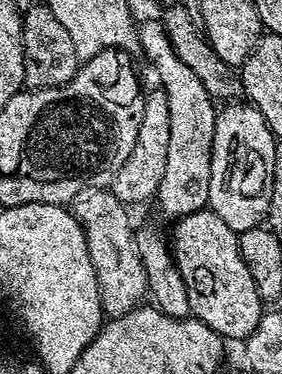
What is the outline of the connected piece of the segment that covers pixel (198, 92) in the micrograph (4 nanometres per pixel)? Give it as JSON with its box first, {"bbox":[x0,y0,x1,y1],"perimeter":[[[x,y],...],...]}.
{"bbox":[136,18,217,221],"perimeter":[[[158,18],[149,19],[144,24],[142,22],[138,26],[136,40],[140,52],[143,51],[159,76],[158,84],[169,104],[168,164],[165,167],[165,177],[158,186],[155,203],[171,221],[178,221],[186,215],[204,210],[209,205],[209,177],[217,109],[201,79],[194,76],[194,72],[177,57]]]}

